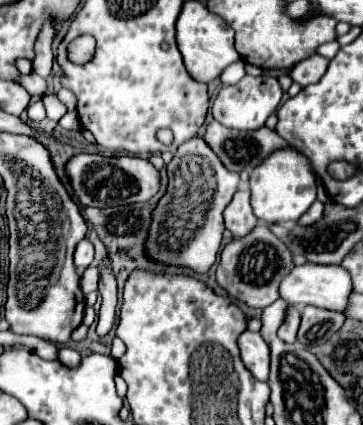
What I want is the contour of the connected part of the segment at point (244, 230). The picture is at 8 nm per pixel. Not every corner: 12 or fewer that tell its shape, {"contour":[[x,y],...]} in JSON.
{"contour":[[237,191],[225,209],[225,227],[235,239],[259,223],[249,191]]}

